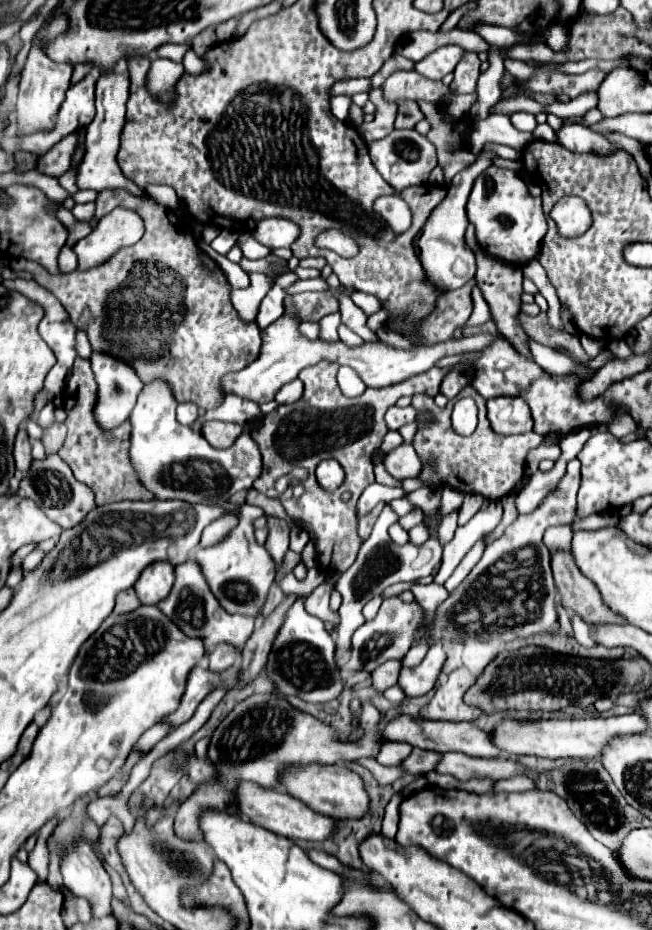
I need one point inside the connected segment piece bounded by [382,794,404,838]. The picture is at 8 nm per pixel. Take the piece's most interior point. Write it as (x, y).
(390, 823)

